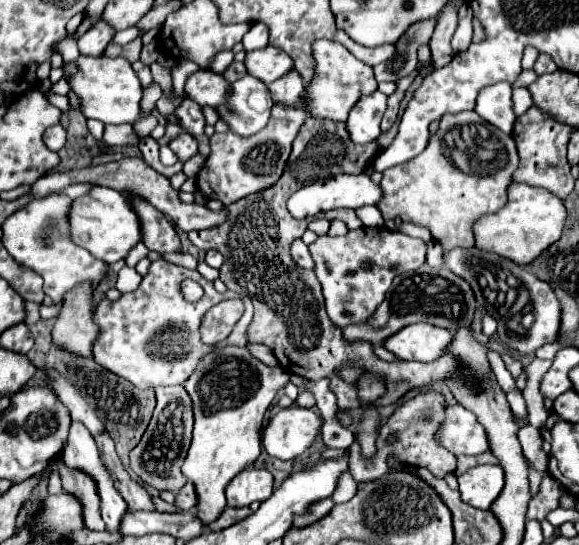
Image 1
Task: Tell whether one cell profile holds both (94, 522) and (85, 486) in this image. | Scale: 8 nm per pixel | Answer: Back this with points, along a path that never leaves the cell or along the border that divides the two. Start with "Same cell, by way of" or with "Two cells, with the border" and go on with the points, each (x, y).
Same cell, by way of (91, 504)

